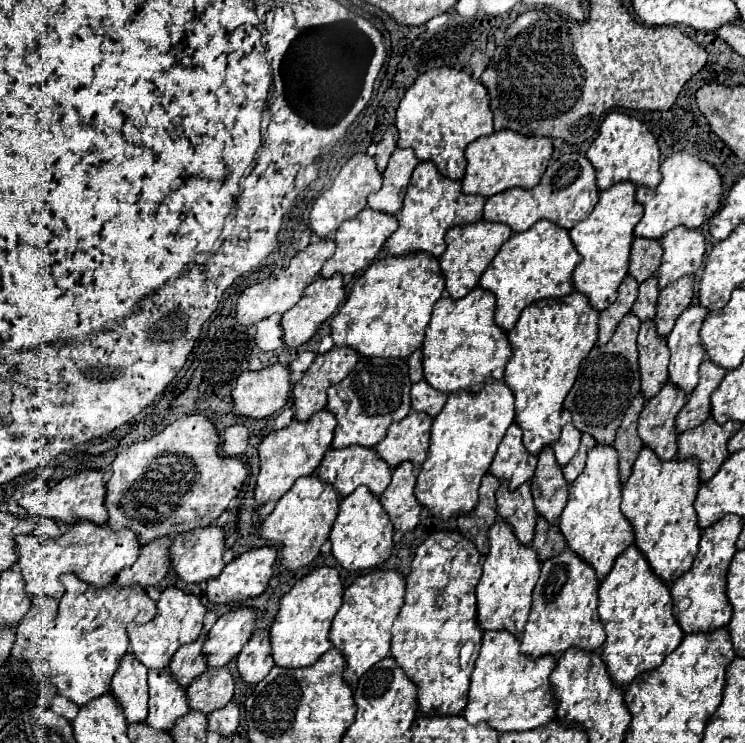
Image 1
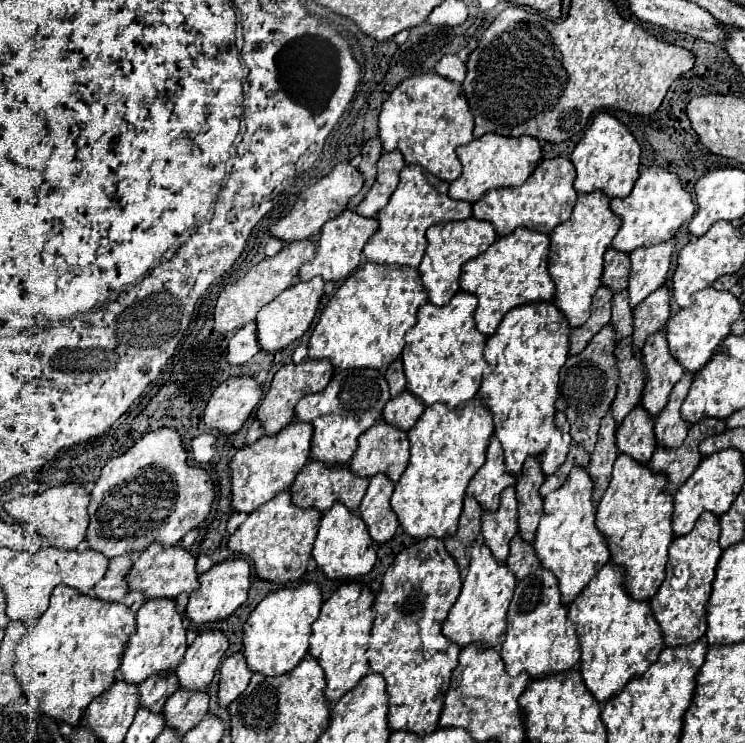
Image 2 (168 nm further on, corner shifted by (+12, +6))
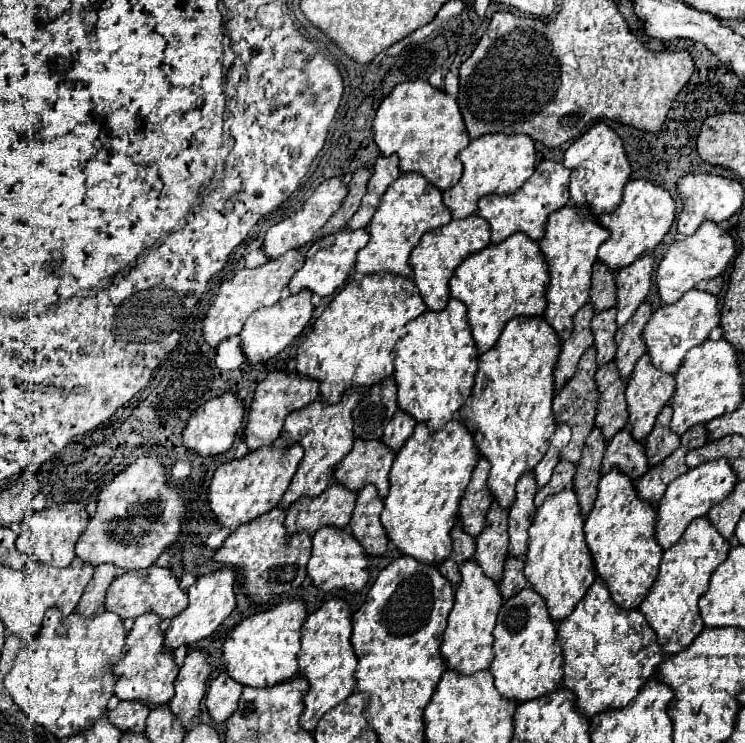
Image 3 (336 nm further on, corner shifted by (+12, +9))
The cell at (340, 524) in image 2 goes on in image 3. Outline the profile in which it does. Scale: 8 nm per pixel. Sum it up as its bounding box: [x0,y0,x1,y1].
[308,527,368,593]

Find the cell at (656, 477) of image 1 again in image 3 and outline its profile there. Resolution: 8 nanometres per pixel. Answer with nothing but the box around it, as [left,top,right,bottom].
[584,469,662,609]

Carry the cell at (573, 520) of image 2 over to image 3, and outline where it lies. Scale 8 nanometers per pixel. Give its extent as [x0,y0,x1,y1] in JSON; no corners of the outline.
[524,487,596,621]

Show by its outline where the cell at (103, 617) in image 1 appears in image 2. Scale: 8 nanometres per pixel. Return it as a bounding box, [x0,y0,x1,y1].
[14,586,136,726]

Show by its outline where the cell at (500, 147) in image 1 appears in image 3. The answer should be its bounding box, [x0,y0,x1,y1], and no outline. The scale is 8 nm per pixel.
[444,133,536,219]

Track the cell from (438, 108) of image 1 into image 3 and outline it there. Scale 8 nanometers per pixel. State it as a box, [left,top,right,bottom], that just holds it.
[374,79,470,191]

